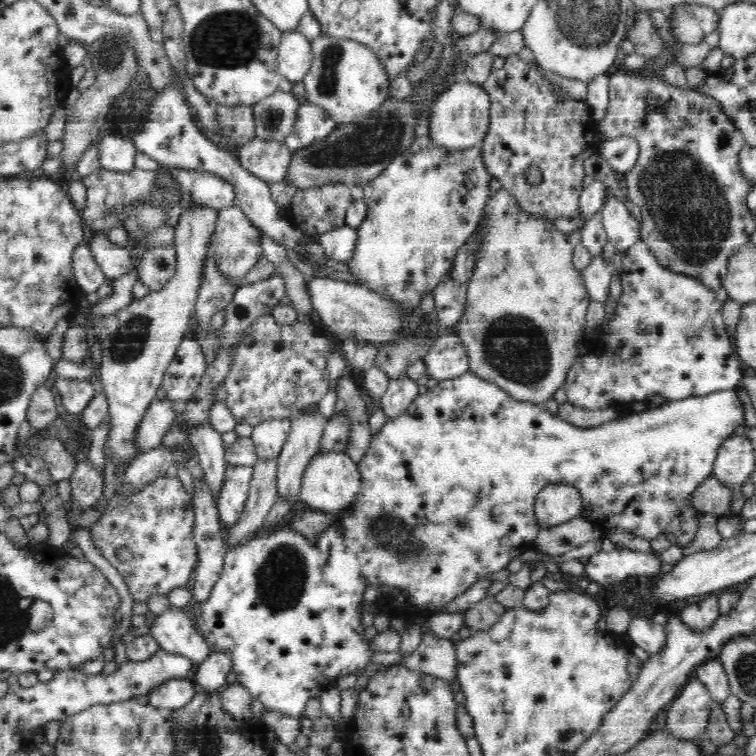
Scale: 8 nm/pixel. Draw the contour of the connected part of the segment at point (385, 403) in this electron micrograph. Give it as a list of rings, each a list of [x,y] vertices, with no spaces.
[[[408,373],[395,379],[389,379],[388,386],[380,399],[380,406],[387,420],[394,420],[402,416],[404,412],[408,413],[409,404],[415,402],[420,391],[416,381],[410,379]]]

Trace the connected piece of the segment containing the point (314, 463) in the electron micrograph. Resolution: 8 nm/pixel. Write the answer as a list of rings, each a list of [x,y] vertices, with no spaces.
[[[316,452],[306,465],[300,490],[300,504],[315,511],[321,511],[335,521],[342,518],[346,512],[352,512],[354,502],[361,498],[363,490],[363,474],[351,457],[342,452]]]

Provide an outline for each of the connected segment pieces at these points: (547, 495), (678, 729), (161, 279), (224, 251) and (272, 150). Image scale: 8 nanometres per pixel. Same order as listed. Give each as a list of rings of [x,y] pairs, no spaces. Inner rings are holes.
[[[550,484],[536,499],[538,528],[556,526],[581,516],[581,496],[572,484]]]
[[[692,677],[667,710],[667,734],[681,742],[694,742],[707,729],[714,704],[704,684]]]
[[[173,244],[144,249],[137,261],[136,274],[150,291],[160,290],[176,270],[176,251]]]
[[[234,204],[228,207],[219,211],[219,218],[213,229],[211,240],[214,243],[214,258],[217,269],[222,276],[227,278],[228,282],[239,286],[248,271],[263,257],[263,245],[260,242],[258,228],[244,215],[240,206]]]
[[[256,137],[237,151],[237,159],[249,174],[269,184],[288,178],[292,153],[284,141]]]

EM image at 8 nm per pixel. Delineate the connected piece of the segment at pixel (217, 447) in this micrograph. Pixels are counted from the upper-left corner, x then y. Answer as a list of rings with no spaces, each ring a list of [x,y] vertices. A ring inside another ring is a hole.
[[[203,427],[191,431],[192,445],[199,452],[200,470],[211,487],[214,502],[220,498],[220,490],[226,478],[226,466],[228,462],[225,456],[225,443],[222,441],[221,434],[213,427]]]

